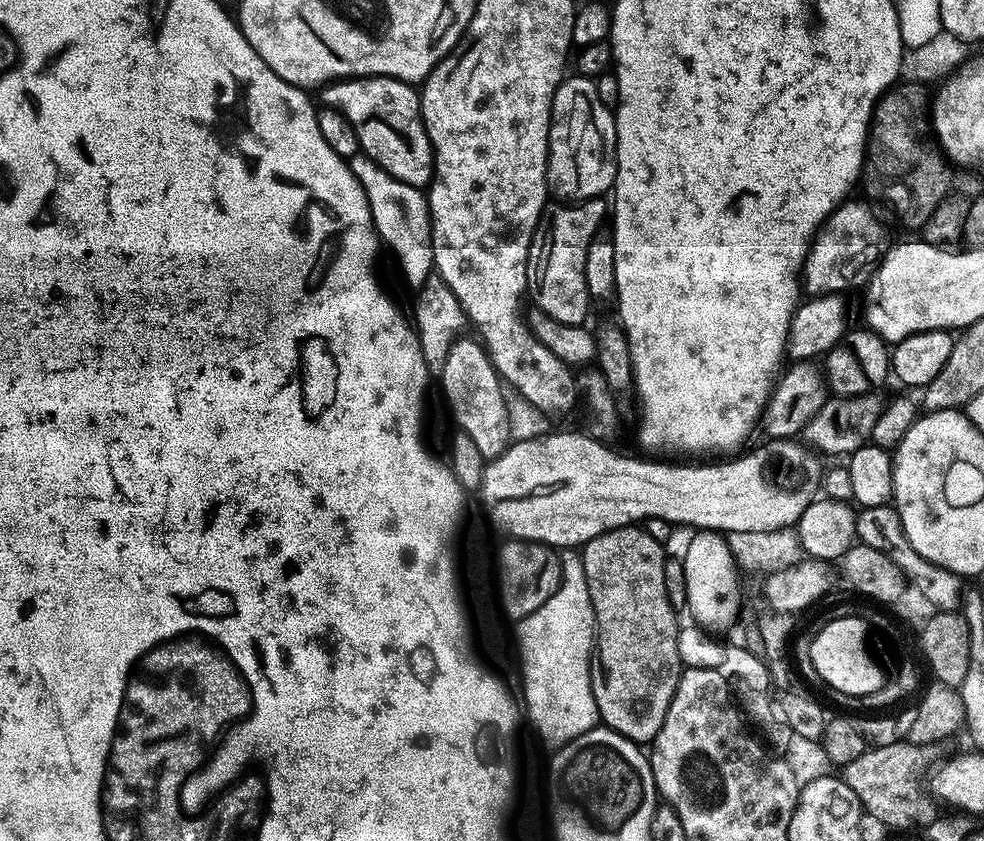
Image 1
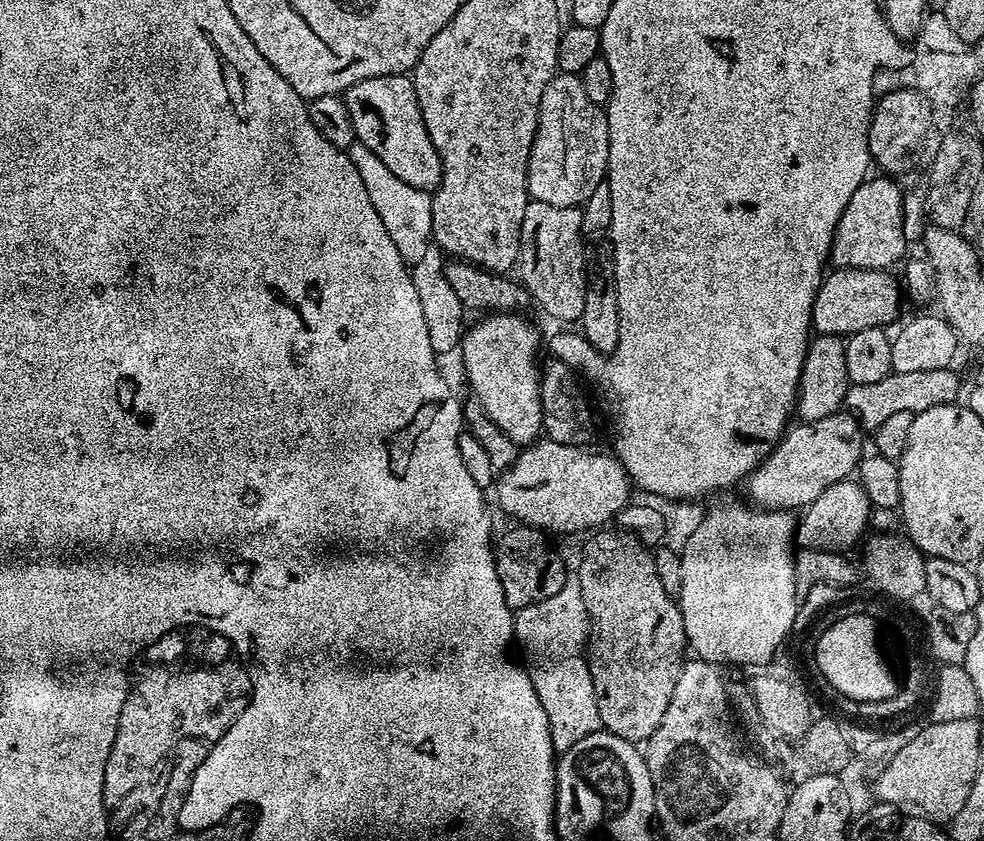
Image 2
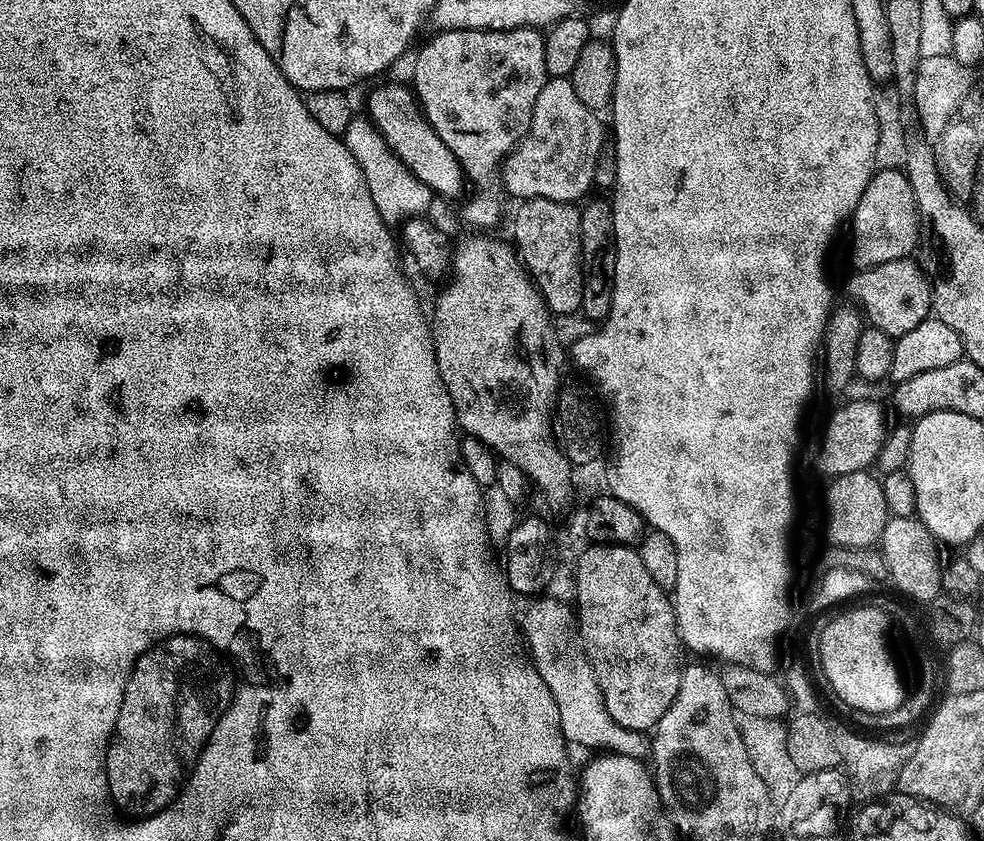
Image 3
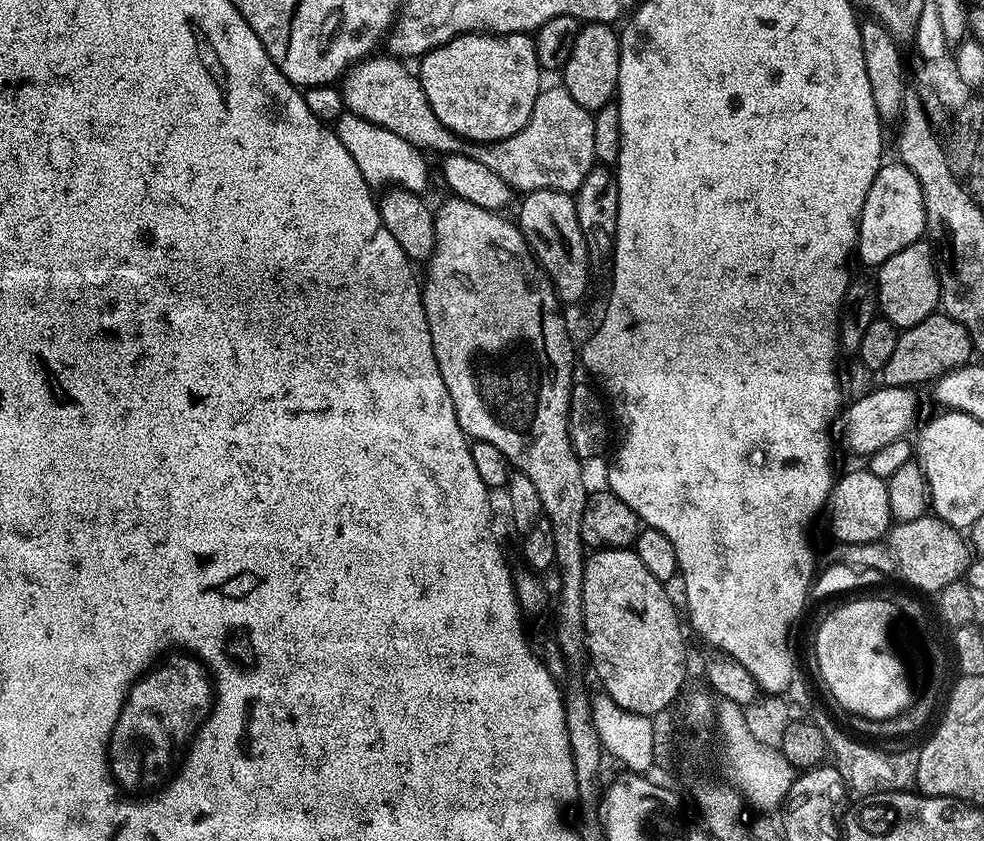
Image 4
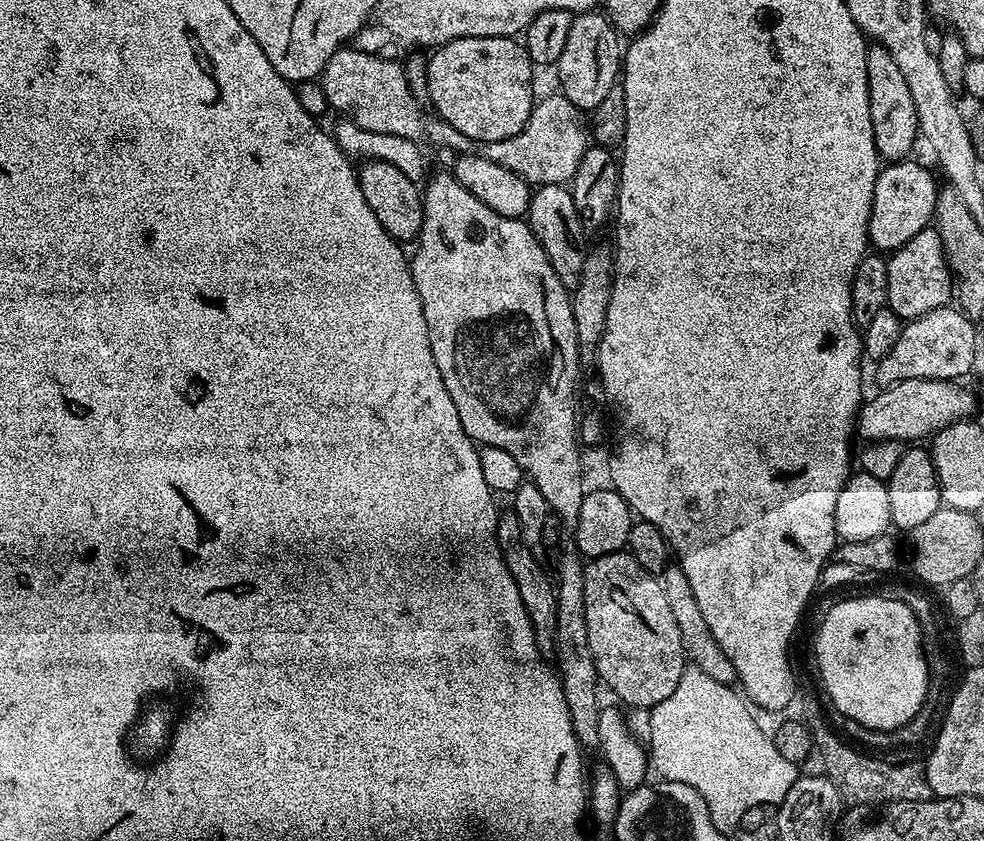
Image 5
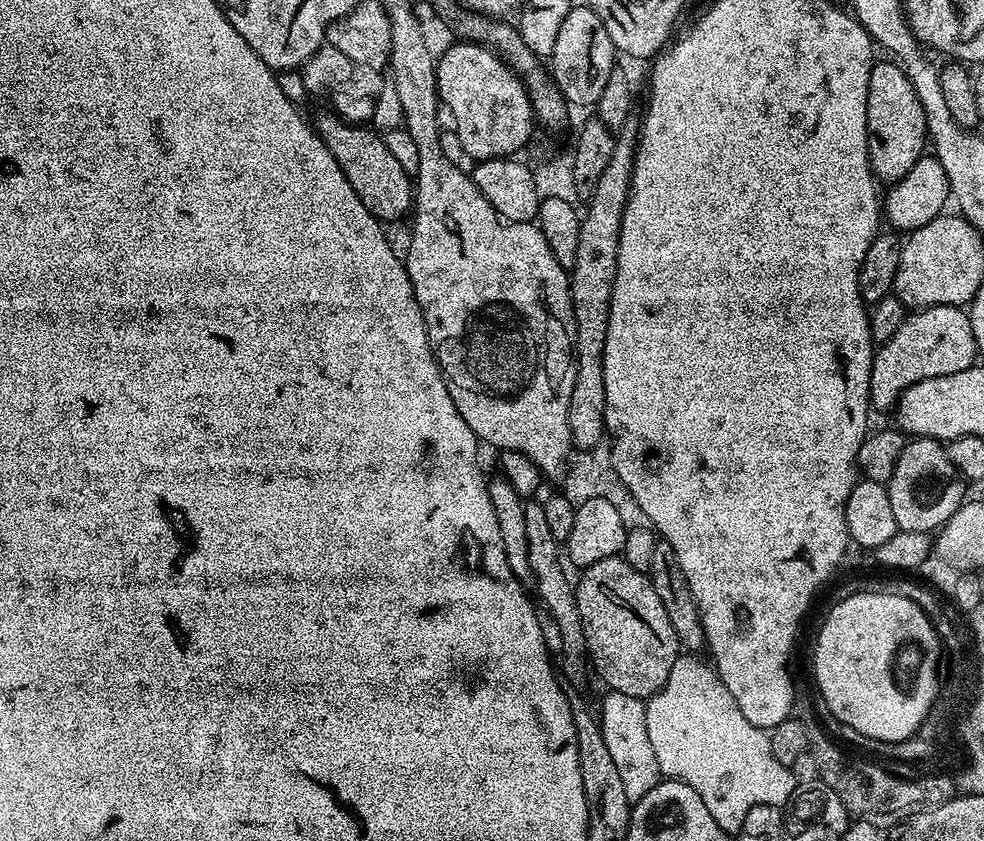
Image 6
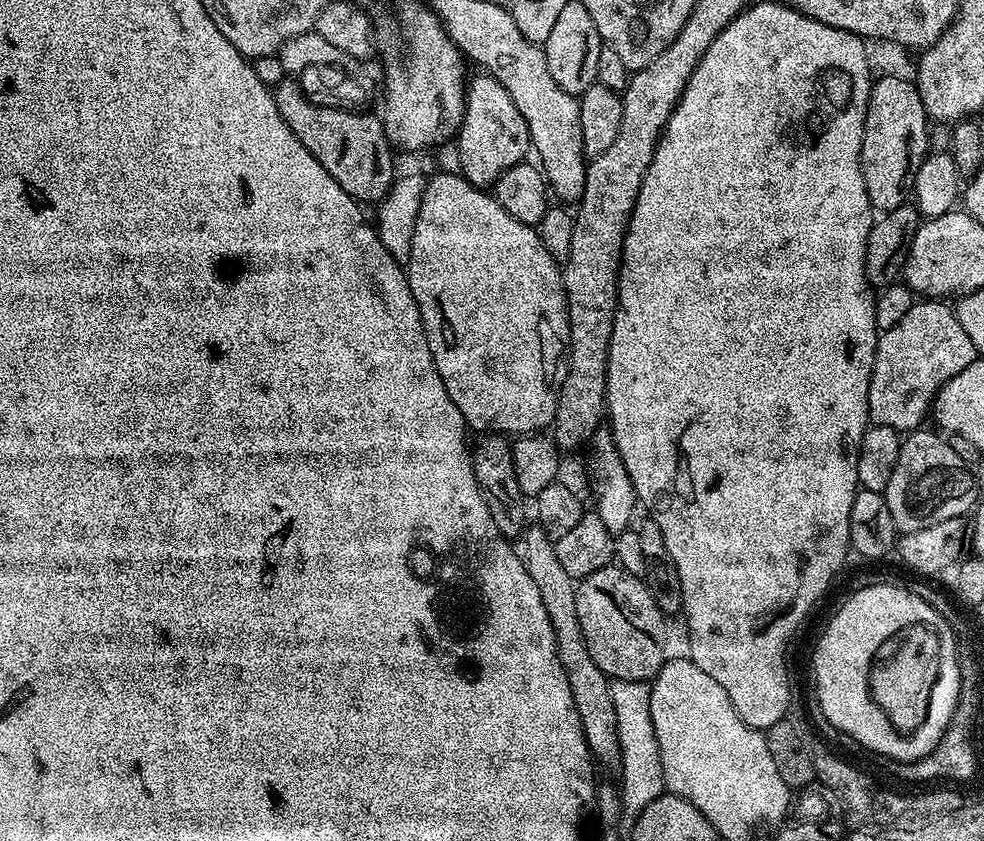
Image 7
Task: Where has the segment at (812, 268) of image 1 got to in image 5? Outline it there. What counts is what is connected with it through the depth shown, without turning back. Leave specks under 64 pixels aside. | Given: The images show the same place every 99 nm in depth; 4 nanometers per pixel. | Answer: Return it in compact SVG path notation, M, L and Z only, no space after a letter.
M905 158L881 167L874 182L874 198L868 219L868 239L873 249L891 254L914 234L933 223L936 215L938 187L932 172L923 168L916 158Z

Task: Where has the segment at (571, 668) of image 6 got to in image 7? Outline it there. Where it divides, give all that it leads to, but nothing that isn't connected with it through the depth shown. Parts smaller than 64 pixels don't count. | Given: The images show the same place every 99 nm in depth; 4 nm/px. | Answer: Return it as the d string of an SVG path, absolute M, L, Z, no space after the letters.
M539 526L525 527L523 540L522 559L530 578L534 578L534 586L538 586L538 594L542 594L542 606L546 606L546 614L554 630L558 658L562 662L562 670L566 670L566 682L570 682L570 694L574 694L574 706L578 710L582 734L592 752L592 759L599 767L601 764L604 768L619 769L618 718L614 715L614 698L610 698L612 680L605 672L598 670L598 666L594 666L594 658L590 658L590 650L586 650L582 626L578 626L577 581L566 574L562 562L558 562L554 541Z

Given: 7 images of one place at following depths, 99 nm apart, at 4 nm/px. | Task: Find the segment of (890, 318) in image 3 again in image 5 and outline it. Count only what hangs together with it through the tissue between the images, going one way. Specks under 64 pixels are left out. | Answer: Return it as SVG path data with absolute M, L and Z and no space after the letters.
M935 227L924 228L910 242L891 253L888 260L887 307L900 316L901 321L916 320L935 308L945 307L953 299L952 274L944 257L944 246Z

